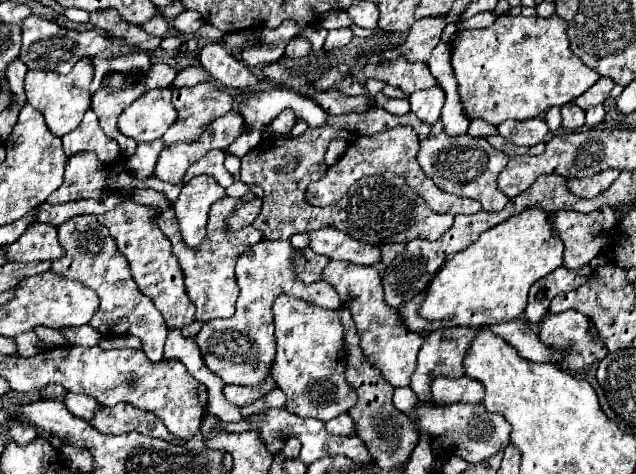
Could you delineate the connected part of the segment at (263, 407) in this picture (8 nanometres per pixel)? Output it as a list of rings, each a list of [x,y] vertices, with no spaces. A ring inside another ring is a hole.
[[[274,387],[270,393],[266,393],[260,401],[256,401],[250,407],[242,407],[242,415],[252,415],[252,413],[262,413],[268,409],[282,409],[286,405],[286,395]]]

